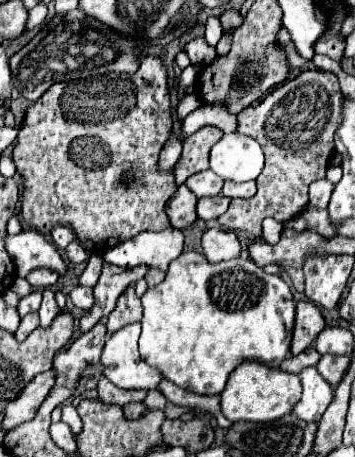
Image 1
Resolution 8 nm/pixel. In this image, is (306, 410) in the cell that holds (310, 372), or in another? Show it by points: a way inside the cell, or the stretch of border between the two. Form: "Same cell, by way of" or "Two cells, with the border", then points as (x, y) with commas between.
Same cell, by way of (310, 391)

